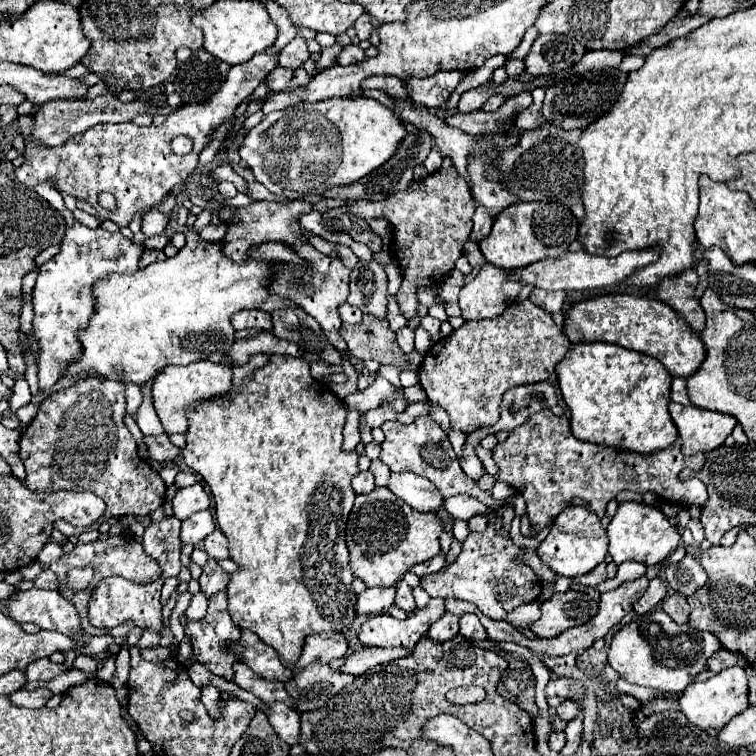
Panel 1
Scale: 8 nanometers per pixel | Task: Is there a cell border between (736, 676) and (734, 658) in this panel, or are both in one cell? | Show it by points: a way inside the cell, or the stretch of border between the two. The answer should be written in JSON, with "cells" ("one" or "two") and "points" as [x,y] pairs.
{"cells":"two","points":[[694,682],[708,680],[710,677],[720,673],[720,671],[730,667],[740,666],[744,668]]}

